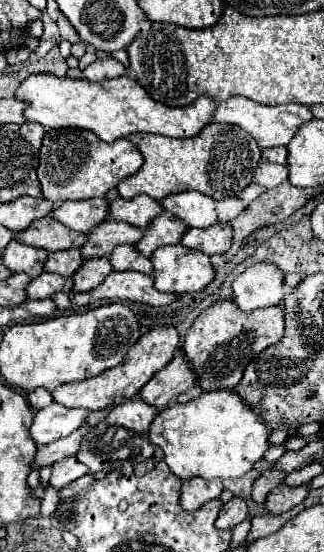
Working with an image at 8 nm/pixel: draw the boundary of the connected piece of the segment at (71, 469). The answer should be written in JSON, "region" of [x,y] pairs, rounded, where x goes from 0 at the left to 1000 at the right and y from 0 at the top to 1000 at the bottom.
{"region":[[[213,828],[213,832],[194,832],[194,835],[176,835],[164,842],[164,857],[157,857],[157,871],[151,879],[164,886],[194,886],[207,875],[244,868],[250,861],[269,861],[269,846],[256,839],[238,839],[231,828]]]}

